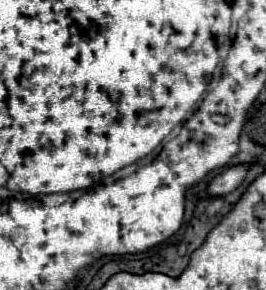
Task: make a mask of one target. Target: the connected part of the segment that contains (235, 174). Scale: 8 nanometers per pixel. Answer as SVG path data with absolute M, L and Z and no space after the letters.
M242 164L242 166L232 166L232 168L226 168L222 174L218 174L216 178L212 178L206 186L206 196L224 196L228 192L232 192L236 186L240 186L240 182L244 180L246 176L246 170L248 166Z

